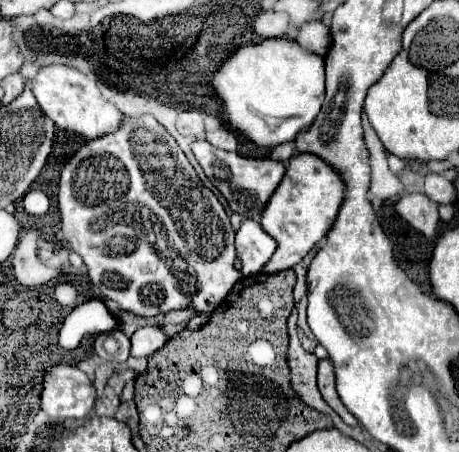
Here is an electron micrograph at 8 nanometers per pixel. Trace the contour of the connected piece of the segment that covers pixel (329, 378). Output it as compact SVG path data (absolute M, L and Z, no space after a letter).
M324 359L318 363L318 389L324 397L324 401L342 417L342 421L346 425L358 425L358 419L344 407L344 403L340 401L336 387L334 387L334 365L330 359Z

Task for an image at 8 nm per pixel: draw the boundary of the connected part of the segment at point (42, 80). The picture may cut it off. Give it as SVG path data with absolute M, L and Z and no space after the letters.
M46 65L40 67L36 77L30 81L32 93L38 99L42 111L56 123L56 127L78 133L86 139L112 133L122 123L122 113L102 97L98 85L90 81L82 71L68 65Z

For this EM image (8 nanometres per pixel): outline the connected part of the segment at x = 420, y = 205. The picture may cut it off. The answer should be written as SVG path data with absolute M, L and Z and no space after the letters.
M422 193L404 195L396 203L396 213L424 237L434 237L438 229L438 203L428 199Z

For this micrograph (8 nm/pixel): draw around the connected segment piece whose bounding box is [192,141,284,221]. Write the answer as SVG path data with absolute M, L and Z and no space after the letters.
M194 141L192 143L192 153L196 155L204 175L224 195L230 209L234 213L240 213L244 219L254 219L254 221L260 219L262 209L266 207L268 199L272 197L272 193L276 191L276 187L280 185L280 181L284 177L284 165L280 161L240 157L238 153L218 149L218 147L210 145L208 141Z

